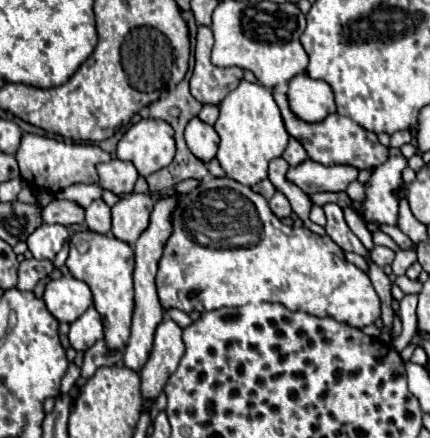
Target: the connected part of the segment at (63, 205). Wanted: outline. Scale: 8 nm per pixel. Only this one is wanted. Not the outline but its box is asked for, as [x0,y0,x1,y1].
[41,200,85,228]

